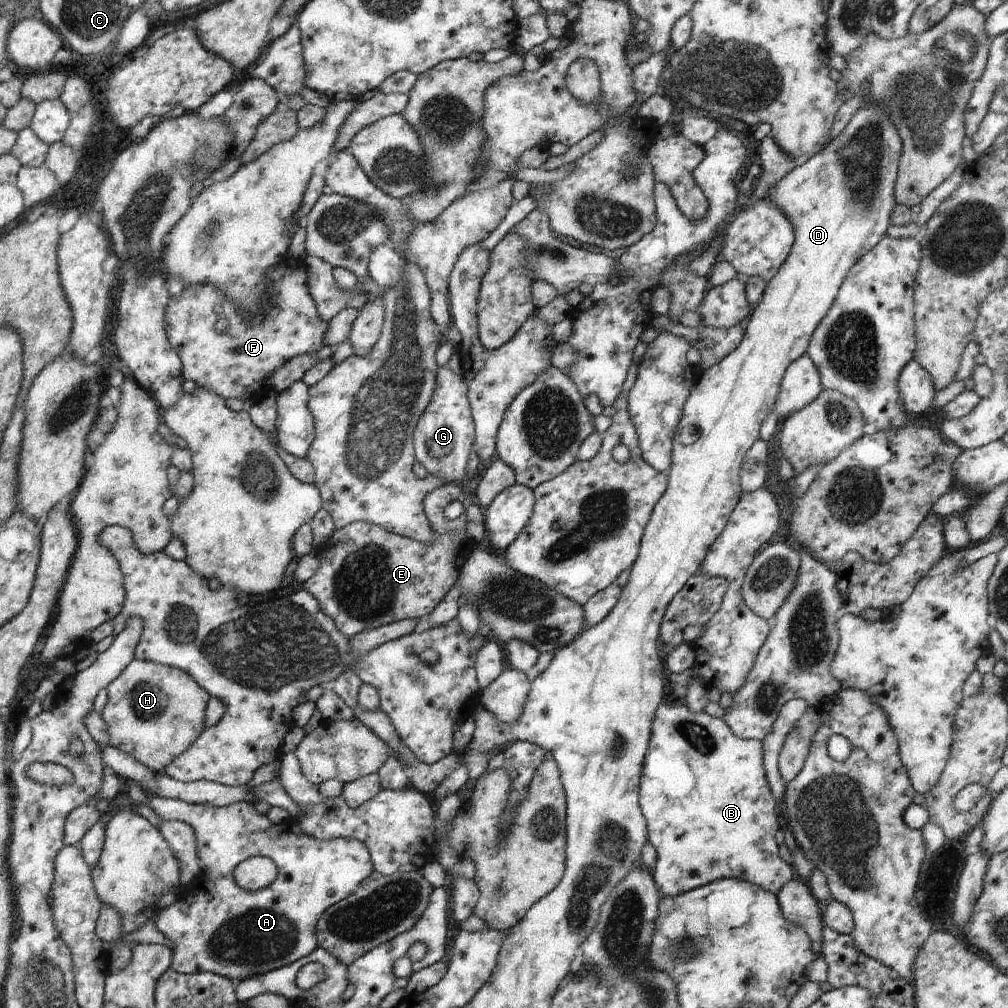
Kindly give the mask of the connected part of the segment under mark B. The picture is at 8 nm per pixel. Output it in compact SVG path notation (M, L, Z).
M660 704L656 708L653 720L653 732L650 732L650 742L642 764L642 776L639 782L639 804L647 822L648 841L656 849L656 866L651 871L654 884L664 897L680 896L695 888L706 886L720 879L734 878L757 884L762 890L777 895L784 884L794 878L795 871L792 865L784 862L778 854L779 846L774 836L780 829L778 824L778 805L768 784L763 767L763 748L761 741L756 739L742 739L736 736L730 727L719 718L714 718L704 711L698 714L691 712L684 704Z

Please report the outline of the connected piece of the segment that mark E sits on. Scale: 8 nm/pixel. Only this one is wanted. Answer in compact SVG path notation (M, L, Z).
M448 483L424 498L424 512L430 530L434 532L432 544L422 544L399 534L387 531L381 526L362 521L348 524L346 528L335 530L331 539L321 546L318 551L320 564L312 578L304 584L307 590L316 598L322 612L336 624L336 628L349 639L364 630L372 630L382 625L400 622L404 619L427 618L440 604L440 600L456 584L464 561L470 556L477 545L466 531L466 510L457 518L450 520L444 516L444 508L458 500L462 489L460 484Z

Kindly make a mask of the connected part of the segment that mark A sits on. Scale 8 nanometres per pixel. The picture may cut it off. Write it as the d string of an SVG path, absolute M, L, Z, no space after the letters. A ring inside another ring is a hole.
M149 794L148 806L162 820L181 820L192 826L197 856L202 860L200 872L182 898L177 897L174 903L162 909L154 918L156 929L172 944L171 968L183 975L212 972L236 983L308 956L318 948L316 923L322 913L350 896L358 884L374 871L370 853L359 840L318 840L310 834L304 834L295 819L288 818L280 824L272 824L266 815L255 810L252 803L237 802L217 807ZM267 855L277 866L278 878L271 886L257 891L240 888L233 873L238 863L250 857Z

